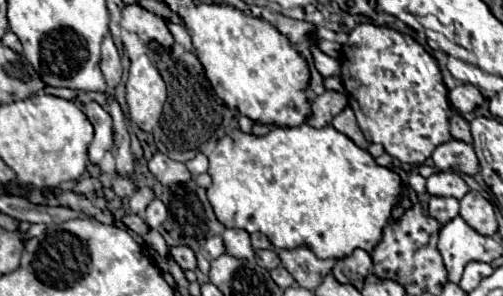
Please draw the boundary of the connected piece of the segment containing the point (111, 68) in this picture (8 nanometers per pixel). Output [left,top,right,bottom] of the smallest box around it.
[101,35,123,89]

